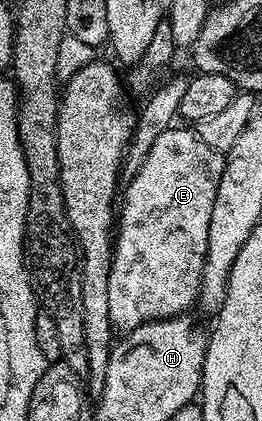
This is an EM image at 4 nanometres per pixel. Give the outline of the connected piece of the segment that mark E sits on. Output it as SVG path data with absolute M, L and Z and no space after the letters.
M179 125L160 133L144 165L132 176L126 193L120 197L120 214L116 219L114 256L108 273L108 317L112 317L115 332L134 331L157 319L173 319L195 306L198 286L208 253L208 221L212 221L212 205L216 205L216 189L224 173L226 157L200 141L197 130L185 131Z

